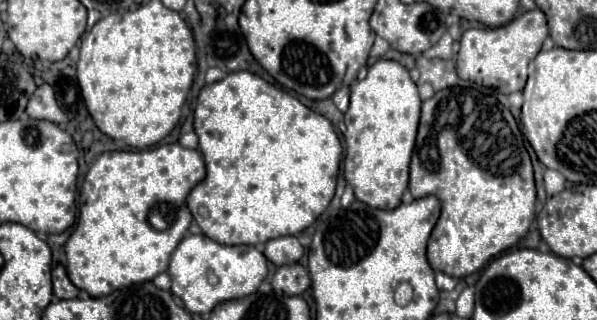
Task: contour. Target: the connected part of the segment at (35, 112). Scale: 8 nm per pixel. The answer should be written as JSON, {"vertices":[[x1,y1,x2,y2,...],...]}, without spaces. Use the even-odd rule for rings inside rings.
{"vertices":[[44,83,44,85,40,85,36,89,32,99,28,101,26,113,28,113,30,119,46,119,46,121,52,121,52,123,56,123,60,127,64,127,68,123,68,117,58,107,54,91,52,91,52,87,48,83]]}

